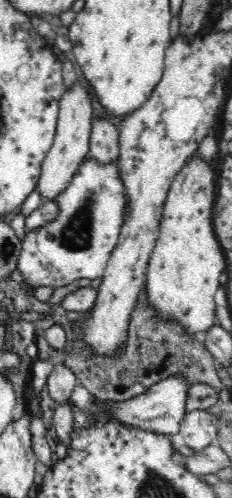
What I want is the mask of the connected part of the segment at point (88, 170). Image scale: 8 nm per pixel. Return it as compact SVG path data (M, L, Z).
M90 155L83 159L77 173L73 173L69 187L53 201L60 210L58 217L41 229L27 231L17 262L17 270L23 274L28 286L25 292L32 299L32 291L37 287L58 288L76 280L87 283L102 277L126 219L126 189L117 162L103 165Z

